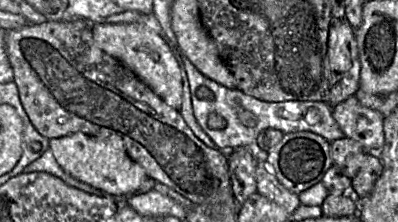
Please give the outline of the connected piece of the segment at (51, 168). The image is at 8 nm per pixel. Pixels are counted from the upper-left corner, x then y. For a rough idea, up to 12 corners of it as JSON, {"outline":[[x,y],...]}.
{"outline":[[50,149],[23,173],[49,173],[92,195],[126,203],[129,195],[113,195],[73,178],[59,166]]}

